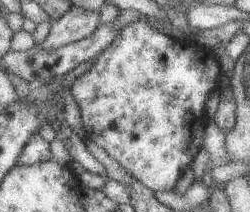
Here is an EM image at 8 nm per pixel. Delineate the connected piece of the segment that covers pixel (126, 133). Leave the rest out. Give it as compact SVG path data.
M137 20L125 26L118 33L115 41L98 57L90 70L75 79L70 91L81 111L82 123L87 137L96 141L97 145L100 145L113 159L116 159L131 175L153 191L171 191L171 189L175 189L177 181L181 180L181 177L186 173L185 171L191 167L191 163L195 161L195 157L203 149L203 137L199 139L195 135L193 125L197 125L199 121L201 121L201 125L207 123L207 101L211 99L211 93L220 91L223 77L224 72L221 69L221 63L219 63L218 56L213 48L201 46L193 41L171 37L171 35L155 29L147 21Z

